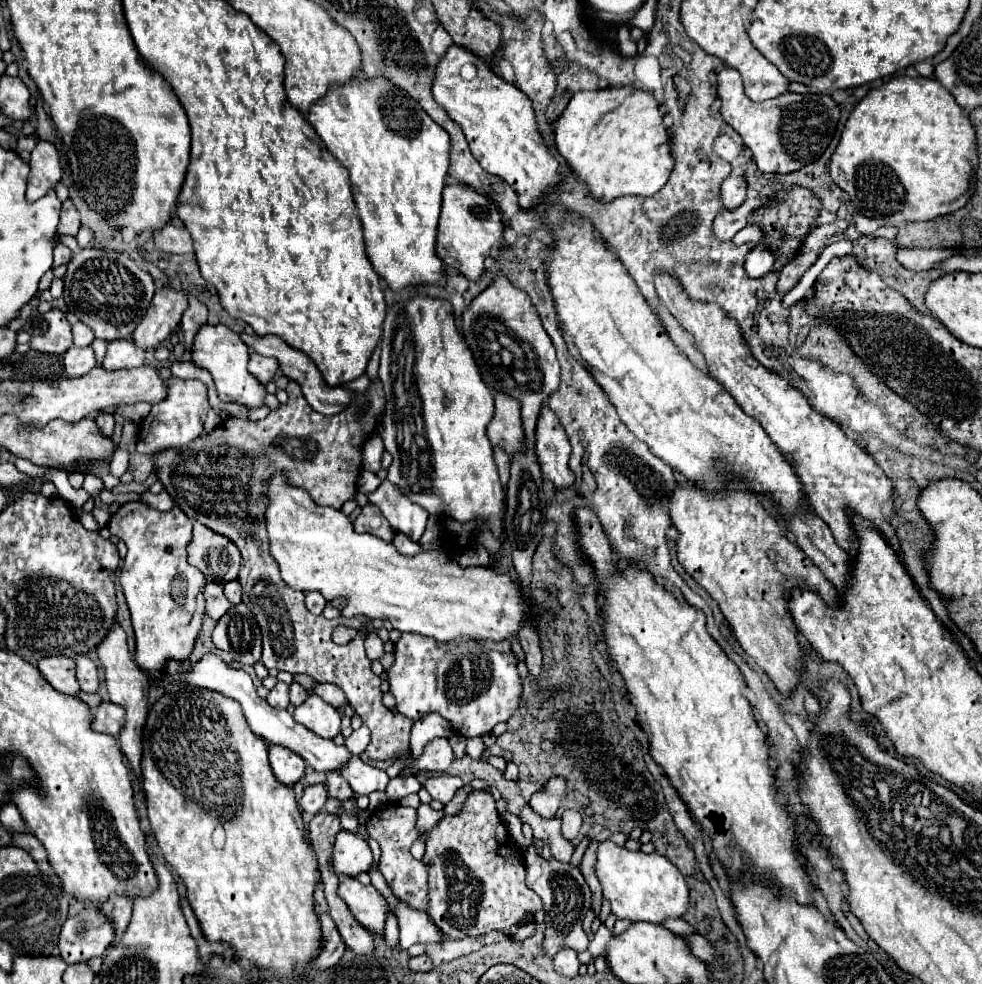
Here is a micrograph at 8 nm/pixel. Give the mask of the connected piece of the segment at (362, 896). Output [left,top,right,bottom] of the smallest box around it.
[340,875,388,937]

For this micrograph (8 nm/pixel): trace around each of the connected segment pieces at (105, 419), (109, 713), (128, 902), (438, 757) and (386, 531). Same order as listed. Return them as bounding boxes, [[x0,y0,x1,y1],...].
[[96,413,114,437],[92,703,124,737],[102,895,132,939],[410,737,454,773],[354,503,394,543]]

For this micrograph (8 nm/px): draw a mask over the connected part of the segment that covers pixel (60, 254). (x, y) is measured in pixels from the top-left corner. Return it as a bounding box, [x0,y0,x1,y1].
[54,243,72,267]

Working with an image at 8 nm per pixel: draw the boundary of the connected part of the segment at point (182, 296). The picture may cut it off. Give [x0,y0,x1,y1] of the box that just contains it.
[134,285,188,349]

